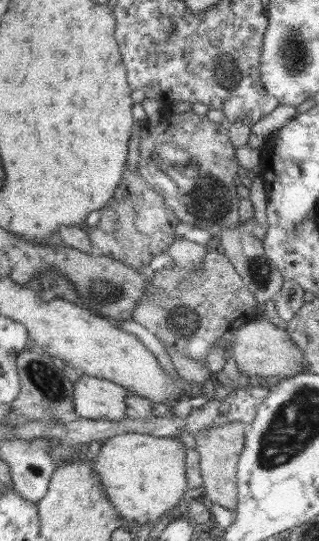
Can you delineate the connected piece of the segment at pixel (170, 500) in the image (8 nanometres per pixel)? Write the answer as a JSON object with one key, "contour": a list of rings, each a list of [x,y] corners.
{"contour":[[[124,433],[107,438],[94,457],[94,468],[111,505],[129,523],[154,523],[175,509],[187,488],[185,451],[178,437]]]}

